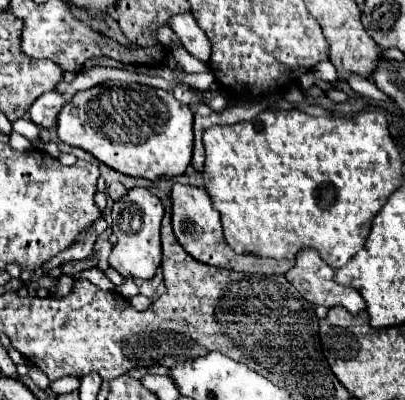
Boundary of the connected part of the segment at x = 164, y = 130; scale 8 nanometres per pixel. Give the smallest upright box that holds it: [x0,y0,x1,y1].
[57,82,193,180]

